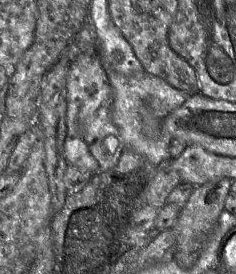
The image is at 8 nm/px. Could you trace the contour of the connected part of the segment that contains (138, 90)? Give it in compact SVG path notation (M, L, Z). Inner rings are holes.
M146 71L128 77L125 93L115 95L112 106L112 120L123 139L124 149L140 154L157 168L172 159L169 154L172 139L164 129L163 120L189 97L189 93L174 88L162 78Z

